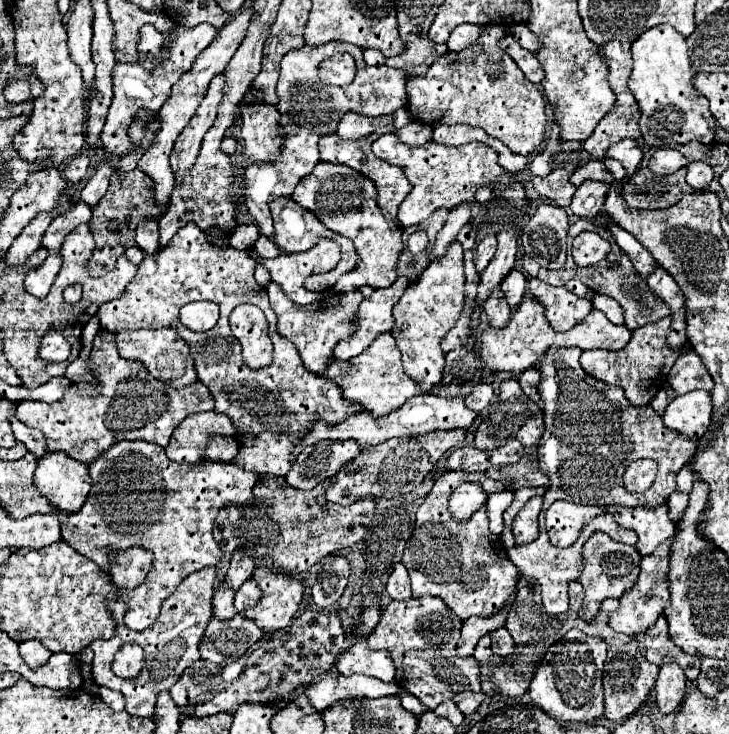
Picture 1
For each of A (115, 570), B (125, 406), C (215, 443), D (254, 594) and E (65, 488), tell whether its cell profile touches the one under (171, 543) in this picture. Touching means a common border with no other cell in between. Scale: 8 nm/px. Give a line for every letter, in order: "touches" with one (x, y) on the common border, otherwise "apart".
A: touches (129, 548)
B: touches (128, 439)
C: touches (216, 460)
D: apart
E: touches (86, 495)

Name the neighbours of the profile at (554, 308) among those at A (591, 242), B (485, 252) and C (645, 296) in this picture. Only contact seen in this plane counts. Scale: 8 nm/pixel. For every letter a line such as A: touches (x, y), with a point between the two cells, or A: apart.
A: apart
B: apart
C: touches (546, 282)

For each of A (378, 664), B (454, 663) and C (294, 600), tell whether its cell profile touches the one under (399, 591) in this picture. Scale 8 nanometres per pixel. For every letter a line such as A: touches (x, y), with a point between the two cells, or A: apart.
A: apart
B: touches (403, 600)
C: apart

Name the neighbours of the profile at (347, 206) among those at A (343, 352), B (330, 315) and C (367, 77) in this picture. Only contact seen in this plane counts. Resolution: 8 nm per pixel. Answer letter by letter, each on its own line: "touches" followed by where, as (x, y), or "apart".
A: touches (387, 286)
B: touches (347, 291)
C: touches (304, 176)

